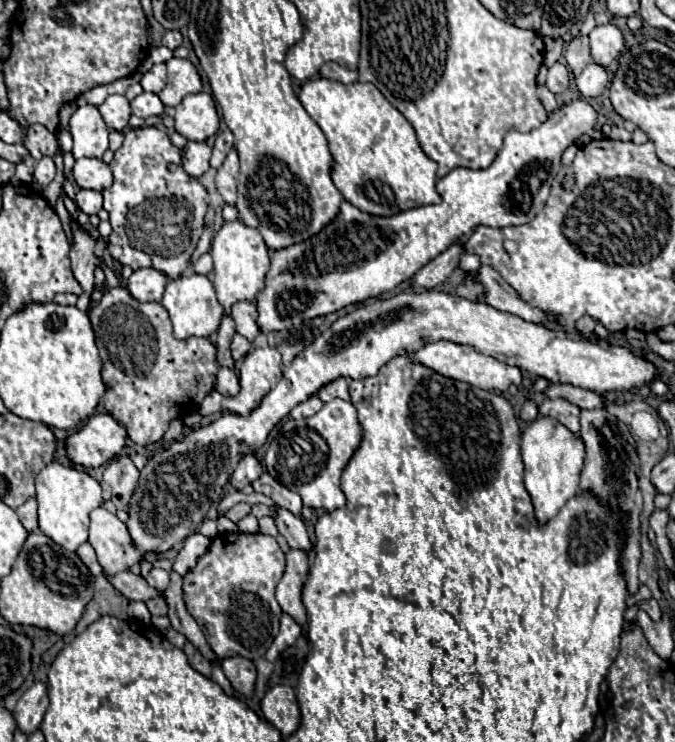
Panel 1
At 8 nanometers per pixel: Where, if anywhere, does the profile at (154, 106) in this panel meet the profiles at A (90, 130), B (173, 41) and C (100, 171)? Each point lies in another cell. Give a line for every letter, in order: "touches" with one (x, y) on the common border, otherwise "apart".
A: apart
B: apart
C: apart

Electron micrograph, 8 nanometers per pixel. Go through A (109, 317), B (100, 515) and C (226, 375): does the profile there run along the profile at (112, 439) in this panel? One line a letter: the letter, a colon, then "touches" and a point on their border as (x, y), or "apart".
A: touches (116, 421)
B: apart
C: apart

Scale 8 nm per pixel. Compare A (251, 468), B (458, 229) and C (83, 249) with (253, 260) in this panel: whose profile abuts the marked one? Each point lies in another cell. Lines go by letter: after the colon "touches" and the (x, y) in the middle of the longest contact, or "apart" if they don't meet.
A: apart
B: touches (265, 277)
C: apart

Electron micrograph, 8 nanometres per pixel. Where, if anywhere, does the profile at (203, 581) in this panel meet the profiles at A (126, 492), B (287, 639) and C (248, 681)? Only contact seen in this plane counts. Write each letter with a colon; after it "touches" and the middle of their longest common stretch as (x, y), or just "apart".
A: apart
B: touches (275, 636)
C: touches (238, 655)

